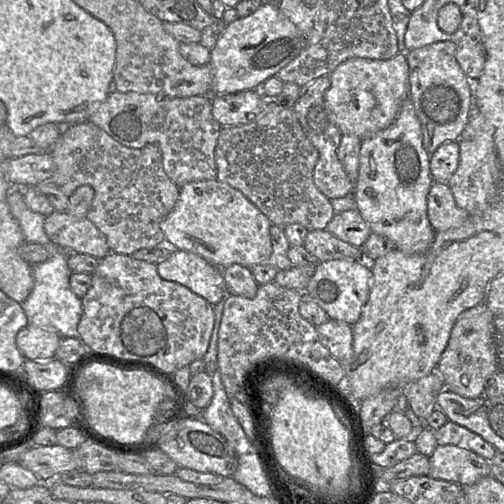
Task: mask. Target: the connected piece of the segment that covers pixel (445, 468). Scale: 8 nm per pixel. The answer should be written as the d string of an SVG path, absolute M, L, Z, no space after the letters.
M438 445L429 457L428 476L470 486L490 475L490 462L465 447Z

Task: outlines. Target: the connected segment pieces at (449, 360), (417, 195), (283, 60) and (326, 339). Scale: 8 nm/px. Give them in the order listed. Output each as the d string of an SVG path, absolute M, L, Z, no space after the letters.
M485 303L459 315L436 369L447 390L471 399L484 396L487 380L499 370L495 354L494 320L494 314Z
M409 97L403 102L395 121L387 128L362 139L359 171L354 185L355 208L373 233L392 240L396 249L404 254L424 253L432 246L436 232L427 215L427 197L432 183L430 154L423 147L419 119Z
M277 2L262 3L251 15L226 25L211 49L212 95L259 90L264 82L296 58L305 39L296 26L280 11Z
M329 319L316 327L321 343L341 363L348 363L353 355L352 326Z

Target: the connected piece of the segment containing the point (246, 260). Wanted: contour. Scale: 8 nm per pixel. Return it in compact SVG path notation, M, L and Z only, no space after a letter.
M202 180L180 187L173 210L160 223L167 241L192 252L220 269L232 264L252 268L268 263L272 254L271 222L241 191L225 182Z

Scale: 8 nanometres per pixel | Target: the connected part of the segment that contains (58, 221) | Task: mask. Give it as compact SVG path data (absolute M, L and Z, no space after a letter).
M54 211L46 216L44 231L51 242L69 253L103 259L111 253L105 235L87 217L77 218Z

